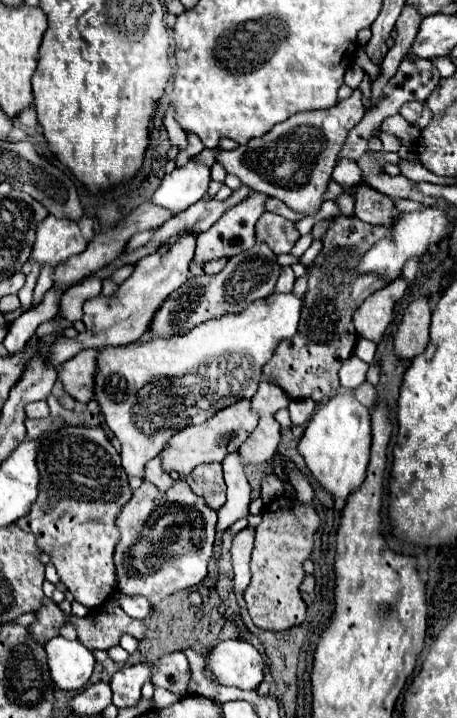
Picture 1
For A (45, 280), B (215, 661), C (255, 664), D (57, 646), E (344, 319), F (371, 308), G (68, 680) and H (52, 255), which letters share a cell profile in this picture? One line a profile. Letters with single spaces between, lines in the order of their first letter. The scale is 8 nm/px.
A
B C
D G
E
F
H

